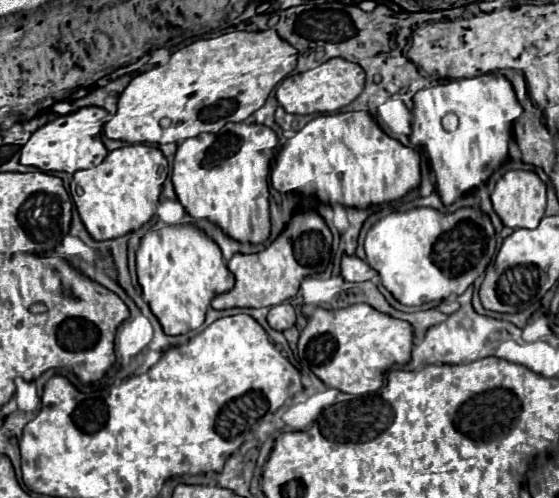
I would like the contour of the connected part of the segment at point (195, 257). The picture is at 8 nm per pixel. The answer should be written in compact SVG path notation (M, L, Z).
M192 224L164 226L146 232L136 252L136 272L144 300L170 336L200 328L212 298L234 288L234 274L226 268L220 248Z

